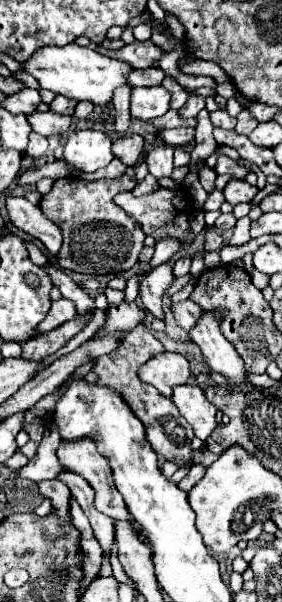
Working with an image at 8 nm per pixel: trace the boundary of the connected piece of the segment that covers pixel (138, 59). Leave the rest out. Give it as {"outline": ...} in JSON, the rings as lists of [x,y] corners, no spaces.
{"outline":[[[91,42],[90,48],[94,48],[98,54],[108,56],[108,58],[122,60],[132,68],[150,68],[162,56],[162,50],[154,42],[132,42],[120,50],[104,49],[100,44]]]}

